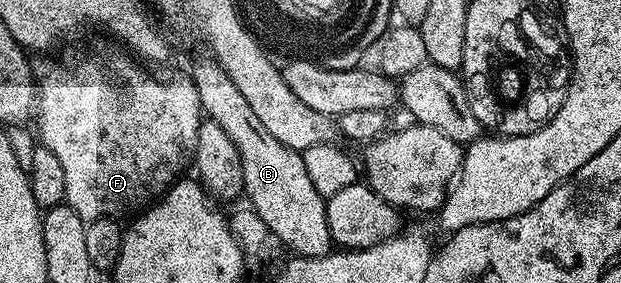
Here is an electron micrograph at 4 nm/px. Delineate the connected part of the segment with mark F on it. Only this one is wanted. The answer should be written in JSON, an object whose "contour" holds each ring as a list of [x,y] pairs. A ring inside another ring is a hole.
{"contour":[[[117,46],[114,47],[108,48],[107,51],[98,51],[95,55],[88,56],[87,59],[78,59],[71,67],[65,67],[64,64],[50,59],[54,57],[46,57],[43,58],[46,60],[39,67],[37,64],[33,68],[38,88],[38,101],[36,104],[36,123],[38,119],[38,129],[36,127],[37,142],[41,146],[52,149],[52,153],[56,153],[56,157],[60,160],[60,166],[64,168],[64,185],[66,186],[64,202],[81,219],[87,221],[123,217],[122,215],[128,214],[129,211],[134,211],[133,213],[141,212],[151,206],[159,197],[165,195],[174,186],[179,176],[183,174],[181,171],[185,169],[186,162],[189,159],[191,162],[195,158],[196,141],[200,133],[200,125],[204,122],[204,112],[200,105],[200,93],[196,93],[196,85],[193,79],[189,77],[183,77],[183,79],[157,79],[156,76],[149,75],[145,71],[147,68],[133,54],[127,53]]]}

